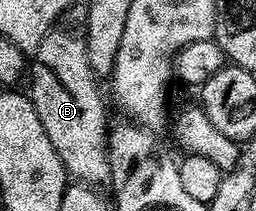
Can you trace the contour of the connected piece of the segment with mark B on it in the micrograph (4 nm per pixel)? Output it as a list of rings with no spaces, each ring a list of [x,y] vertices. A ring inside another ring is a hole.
[[[59,26],[41,36],[30,60],[32,92],[30,99],[50,146],[64,163],[64,171],[73,181],[89,186],[101,186],[114,176],[108,161],[108,134],[110,119],[104,113],[98,77],[87,61],[85,37],[78,31],[67,32]]]

